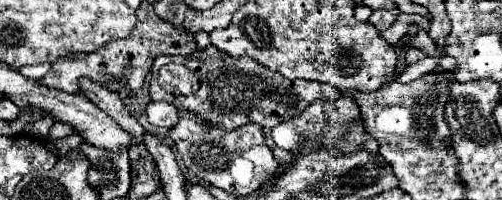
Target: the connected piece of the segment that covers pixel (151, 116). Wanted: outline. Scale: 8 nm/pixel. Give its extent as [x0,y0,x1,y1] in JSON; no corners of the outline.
[146,103,178,129]

